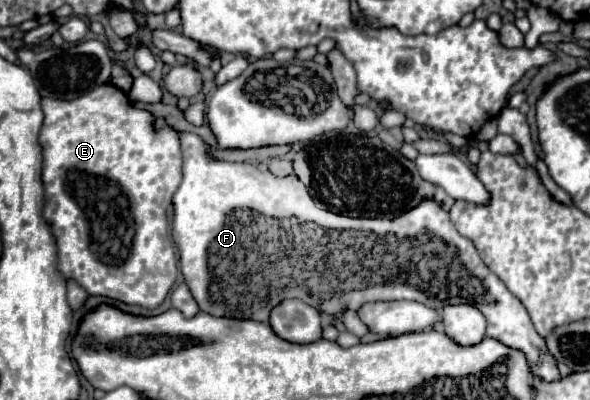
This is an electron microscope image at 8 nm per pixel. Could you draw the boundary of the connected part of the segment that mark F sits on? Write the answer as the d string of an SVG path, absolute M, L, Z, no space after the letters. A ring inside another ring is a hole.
M179 131L179 139L181 139L181 151L183 151L183 181L179 185L179 189L173 195L173 227L171 227L171 235L173 241L177 243L179 249L179 263L181 263L181 273L185 277L187 287L191 289L197 305L201 307L201 311L213 315L213 317L229 317L229 319L253 319L253 321L267 321L271 309L283 301L283 299L301 299L307 305L325 311L329 315L341 315L347 309L347 303L351 297L347 297L347 293L353 291L353 309L359 309L363 303L369 301L419 301L425 303L431 309L443 309L447 305L459 305L459 303L469 303L473 307L477 307L485 319L487 319L487 337L501 341L503 345L511 347L511 349L519 349L525 353L527 361L529 361L529 369L533 377L539 377L543 381L559 381L561 373L557 367L555 357L549 353L545 339L539 337L535 333L535 327L527 315L527 311L523 309L521 301L503 285L503 281L499 281L499 277L495 277L479 259L479 253L475 249L475 245L471 245L471 241L467 241L467 237L459 235L459 231L455 229L455 225L451 225L449 221L449 213L443 211L435 201L423 201L423 205L417 205L415 209L403 213L401 217L395 219L353 219L353 217L345 217L345 215L335 215L329 211L323 211L315 205L315 201L311 199L311 195L307 193L307 187L295 177L295 175L287 175L287 177L275 177L269 171L259 171L255 165L251 163L229 163L229 161L217 161L211 157L209 145L205 145L205 141L195 135L195 133L185 133ZM417 287L427 287L427 293L419 291Z

